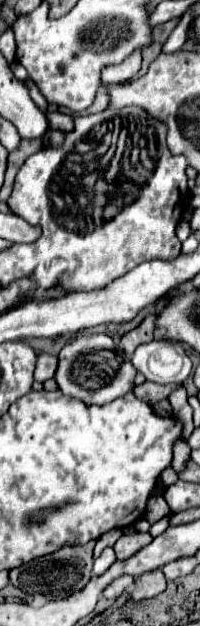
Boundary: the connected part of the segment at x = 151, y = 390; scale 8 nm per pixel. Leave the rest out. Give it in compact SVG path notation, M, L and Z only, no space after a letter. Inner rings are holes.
M143 382L143 384L139 384L139 386L133 390L133 394L135 394L139 400L147 402L147 404L157 404L157 402L161 402L161 400L167 400L169 394L171 394L173 390L177 390L179 386L181 386L181 384L159 386L159 384L153 384L153 382Z

